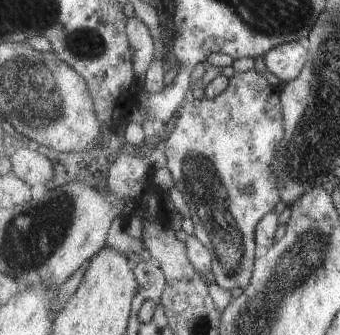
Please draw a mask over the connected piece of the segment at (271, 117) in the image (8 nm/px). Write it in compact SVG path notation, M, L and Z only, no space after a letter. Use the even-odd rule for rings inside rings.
M255 70L235 71L229 87L215 99L200 94L188 98L182 106L175 128L162 145L175 186L182 192L191 210L195 234L213 252L214 281L227 291L249 287L261 253L255 241L257 225L282 201L271 163L277 155L277 143L283 139L283 113L281 90L271 85L263 73Z

